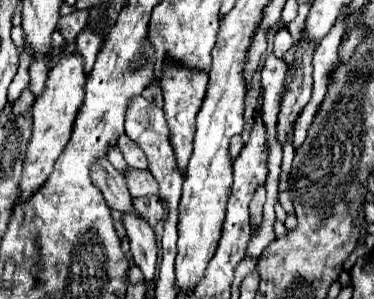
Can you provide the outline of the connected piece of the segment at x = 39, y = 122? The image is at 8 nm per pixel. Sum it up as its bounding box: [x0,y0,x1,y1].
[20,52,88,200]

